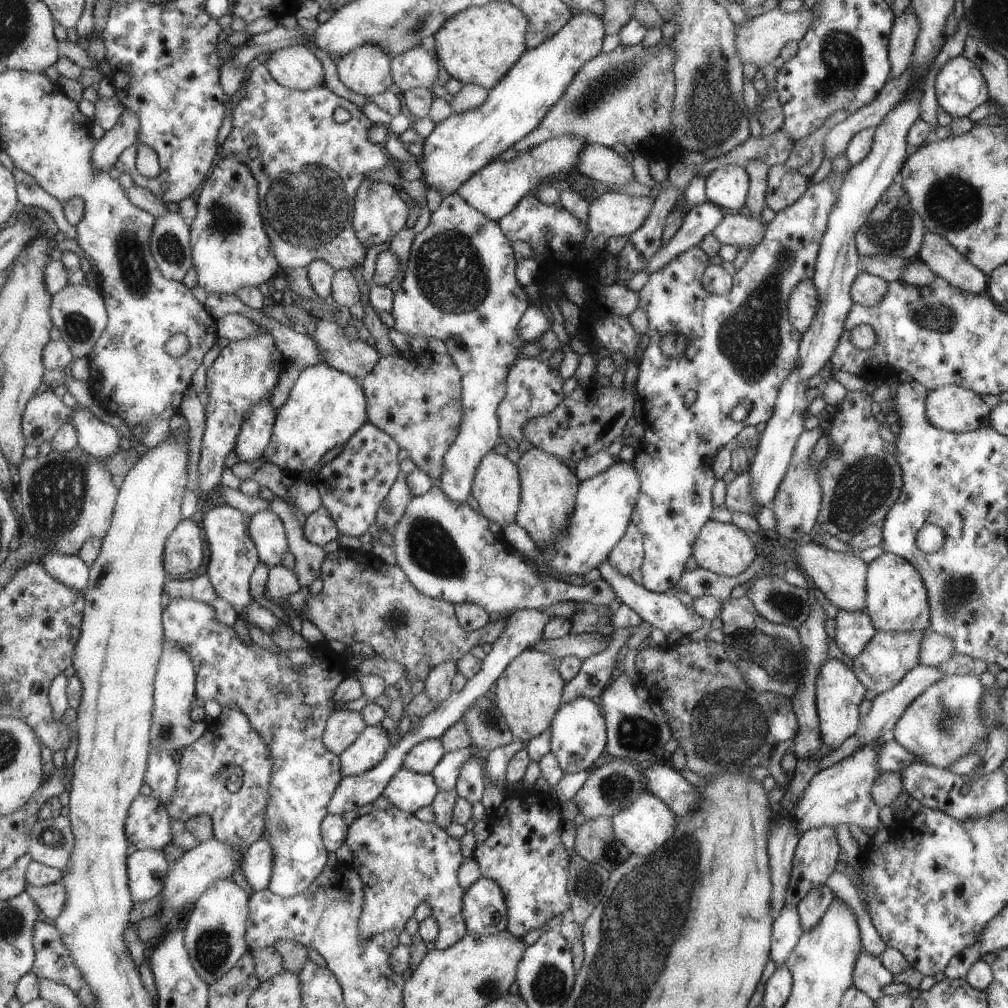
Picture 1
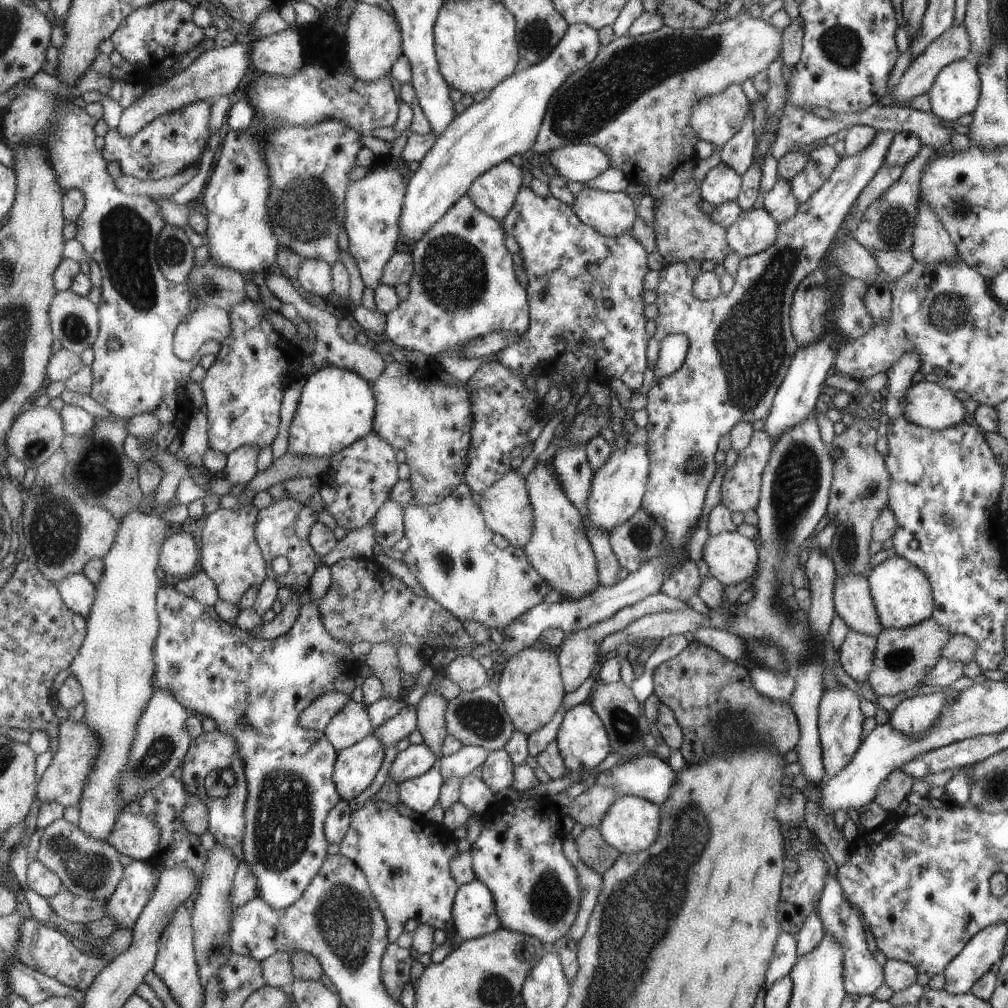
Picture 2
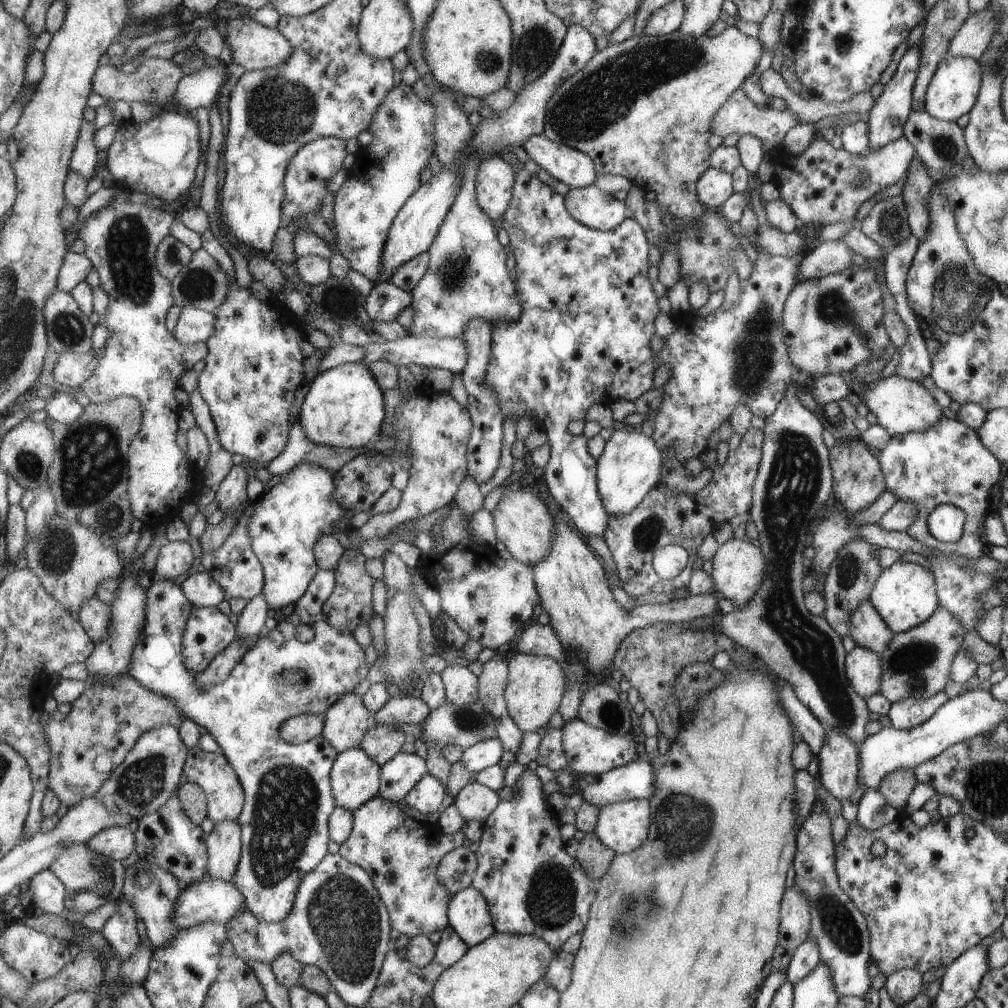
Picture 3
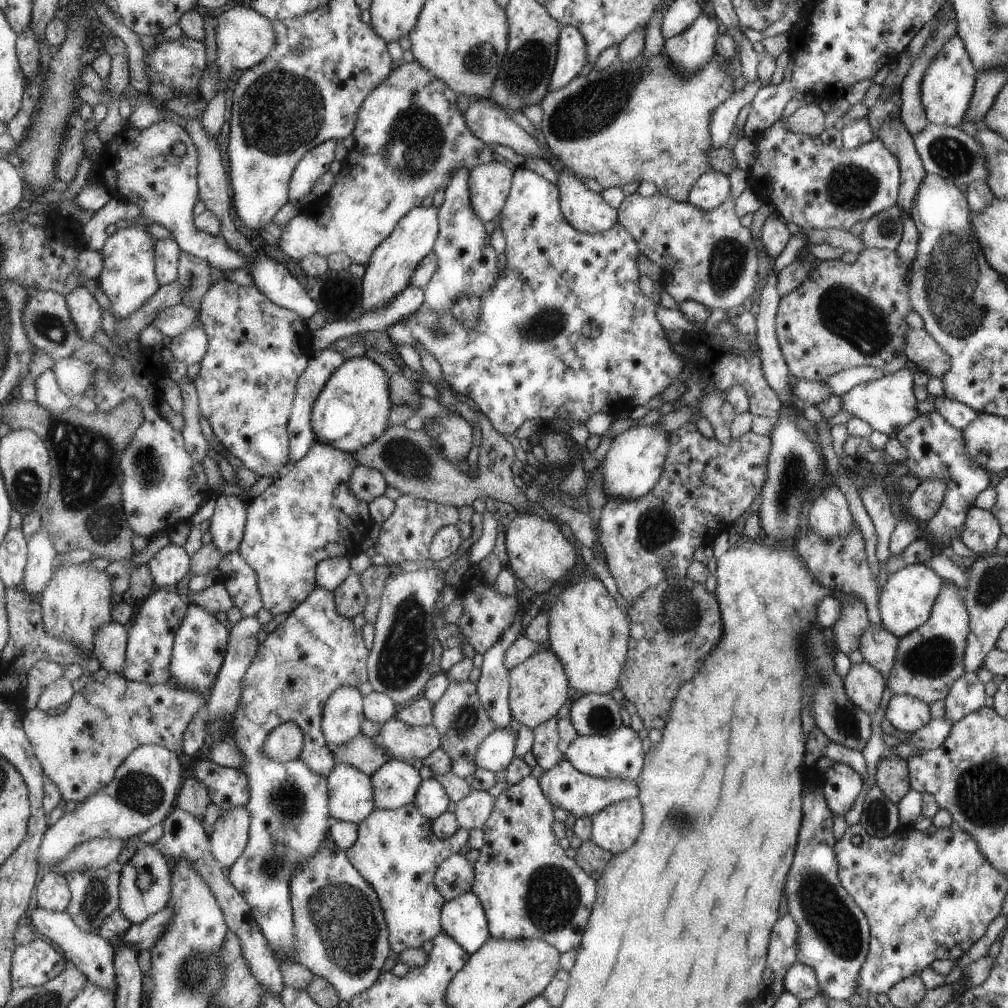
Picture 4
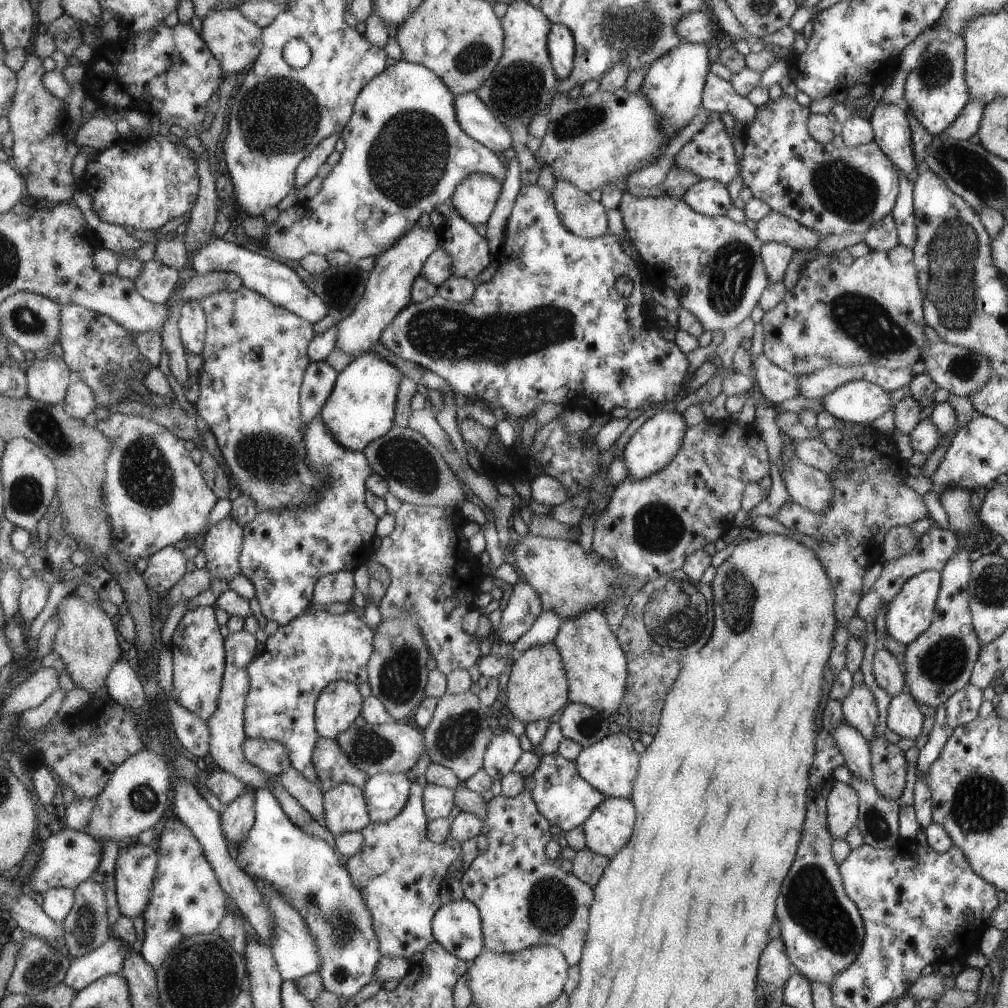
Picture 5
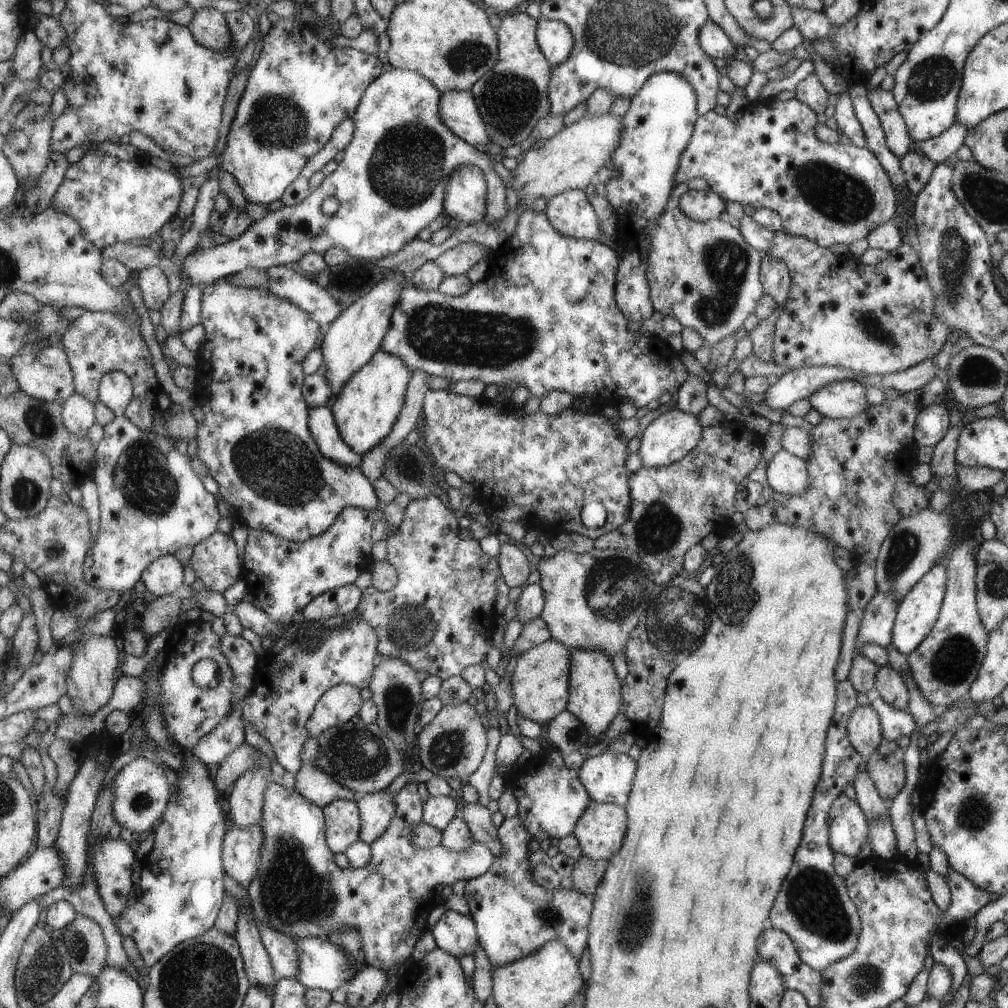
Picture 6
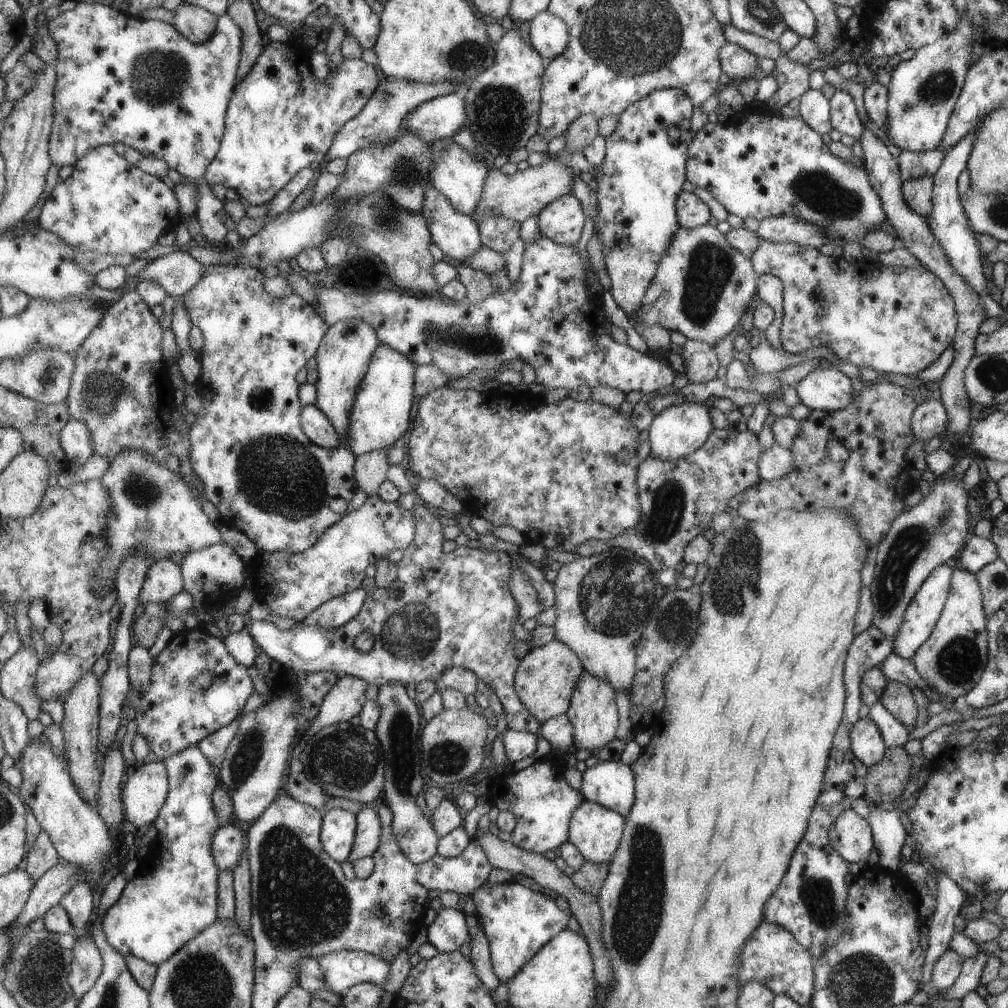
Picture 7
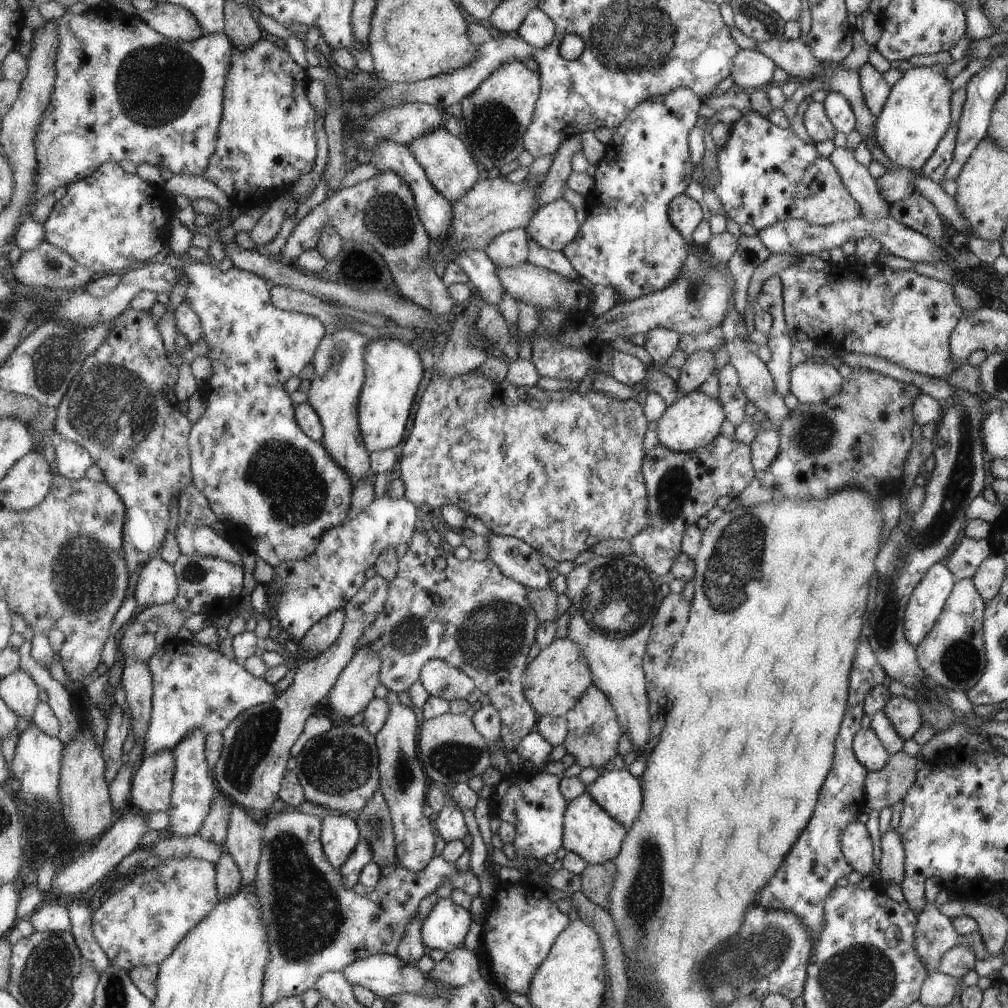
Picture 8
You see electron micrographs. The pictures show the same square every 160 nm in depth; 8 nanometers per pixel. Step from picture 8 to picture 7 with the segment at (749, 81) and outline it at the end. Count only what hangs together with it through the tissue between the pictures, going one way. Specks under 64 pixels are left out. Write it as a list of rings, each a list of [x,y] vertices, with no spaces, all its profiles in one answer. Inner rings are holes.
[[[726,42],[719,48],[718,58],[722,62],[723,72],[732,82],[747,78],[758,68],[757,57],[731,42]]]

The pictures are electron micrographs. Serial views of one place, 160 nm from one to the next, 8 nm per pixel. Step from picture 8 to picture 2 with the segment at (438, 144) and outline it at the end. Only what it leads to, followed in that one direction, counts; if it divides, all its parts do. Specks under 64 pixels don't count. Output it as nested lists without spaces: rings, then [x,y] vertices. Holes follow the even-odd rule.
[[[507,160],[479,176],[468,196],[477,208],[501,221],[514,208],[519,192],[529,177],[525,165],[517,168]]]

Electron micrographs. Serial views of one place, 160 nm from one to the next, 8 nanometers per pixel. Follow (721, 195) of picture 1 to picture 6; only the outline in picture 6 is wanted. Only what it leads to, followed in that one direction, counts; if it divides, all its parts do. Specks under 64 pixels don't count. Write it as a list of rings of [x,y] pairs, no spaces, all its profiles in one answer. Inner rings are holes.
[[[707,188],[705,191],[687,189],[676,201],[677,206],[694,221],[717,219],[724,210],[722,198]]]

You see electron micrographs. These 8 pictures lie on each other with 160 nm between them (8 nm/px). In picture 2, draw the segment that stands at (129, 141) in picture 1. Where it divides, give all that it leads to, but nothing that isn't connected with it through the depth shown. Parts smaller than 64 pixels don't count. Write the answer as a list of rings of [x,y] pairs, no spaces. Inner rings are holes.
[[[249,38],[243,42],[237,42],[229,47],[205,51],[192,64],[165,84],[149,86],[143,95],[134,100],[128,108],[125,108],[120,117],[117,129],[123,136],[137,135],[147,124],[165,112],[173,112],[179,108],[185,108],[199,100],[216,101],[220,96],[235,94],[245,72],[253,65],[251,60],[251,47]]]

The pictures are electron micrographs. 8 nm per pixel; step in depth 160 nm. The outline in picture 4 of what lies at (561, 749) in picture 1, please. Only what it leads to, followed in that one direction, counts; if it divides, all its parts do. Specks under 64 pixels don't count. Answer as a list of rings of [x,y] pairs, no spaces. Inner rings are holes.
[[[621,727],[609,735],[581,735],[578,734],[571,745],[565,746],[565,756],[582,774],[596,778],[623,778],[636,780],[641,775],[645,754],[641,742],[630,727]]]

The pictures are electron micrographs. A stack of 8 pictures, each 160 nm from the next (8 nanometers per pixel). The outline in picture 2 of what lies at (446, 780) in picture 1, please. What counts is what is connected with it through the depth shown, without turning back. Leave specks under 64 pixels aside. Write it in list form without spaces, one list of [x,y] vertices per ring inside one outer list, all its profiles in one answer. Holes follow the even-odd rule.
[[[467,745],[459,752],[443,756],[436,767],[442,772],[444,780],[464,778],[472,773],[479,773],[480,767],[489,757],[490,752],[479,746]]]

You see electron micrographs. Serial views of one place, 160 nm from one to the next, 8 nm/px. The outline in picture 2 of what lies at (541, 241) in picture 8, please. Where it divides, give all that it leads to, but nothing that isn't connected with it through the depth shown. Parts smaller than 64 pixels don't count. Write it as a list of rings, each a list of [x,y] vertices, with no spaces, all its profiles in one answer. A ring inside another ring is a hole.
[[[588,185],[575,194],[572,208],[579,220],[607,238],[629,231],[636,217],[631,196],[623,191],[606,192]]]

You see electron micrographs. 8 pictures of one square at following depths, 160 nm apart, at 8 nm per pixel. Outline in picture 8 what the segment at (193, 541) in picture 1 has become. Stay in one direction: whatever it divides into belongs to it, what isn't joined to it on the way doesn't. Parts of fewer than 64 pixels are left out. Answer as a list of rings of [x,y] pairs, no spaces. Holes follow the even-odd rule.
[[[155,557],[147,563],[138,577],[134,598],[138,609],[169,603],[179,594],[179,576],[175,564]]]

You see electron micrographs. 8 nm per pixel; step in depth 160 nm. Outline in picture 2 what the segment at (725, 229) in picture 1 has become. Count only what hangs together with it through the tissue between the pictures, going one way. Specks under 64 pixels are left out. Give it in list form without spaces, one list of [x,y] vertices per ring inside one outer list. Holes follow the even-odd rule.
[[[764,209],[742,211],[725,230],[727,245],[739,259],[755,255],[775,242],[777,224]]]

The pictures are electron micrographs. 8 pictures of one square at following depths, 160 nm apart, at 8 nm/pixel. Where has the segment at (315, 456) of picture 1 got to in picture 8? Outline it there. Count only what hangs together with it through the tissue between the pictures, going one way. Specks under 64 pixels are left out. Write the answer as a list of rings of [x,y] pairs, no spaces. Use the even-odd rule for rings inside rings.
[[[378,338],[371,340],[367,347],[366,373],[358,409],[363,440],[372,453],[393,448],[403,440],[413,402],[421,388],[419,384],[425,378],[425,364],[416,344],[405,344],[395,338]]]

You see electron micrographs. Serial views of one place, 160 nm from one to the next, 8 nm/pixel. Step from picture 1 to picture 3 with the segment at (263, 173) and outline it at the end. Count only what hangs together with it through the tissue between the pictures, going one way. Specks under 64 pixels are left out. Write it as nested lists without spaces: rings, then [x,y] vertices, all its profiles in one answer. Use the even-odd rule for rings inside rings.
[[[321,137],[307,143],[293,158],[286,174],[286,199],[283,201],[283,226],[289,226],[295,218],[313,214],[321,208],[321,202],[330,192],[330,182],[341,167],[350,165],[352,157],[347,153],[347,142],[339,137]]]

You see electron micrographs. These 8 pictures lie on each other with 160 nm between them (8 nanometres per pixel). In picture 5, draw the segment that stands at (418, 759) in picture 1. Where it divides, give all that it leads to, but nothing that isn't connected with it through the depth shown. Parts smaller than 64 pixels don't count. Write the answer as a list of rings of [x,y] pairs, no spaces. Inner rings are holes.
[[[379,773],[362,788],[373,823],[381,824],[397,818],[405,810],[414,781],[405,773]]]

